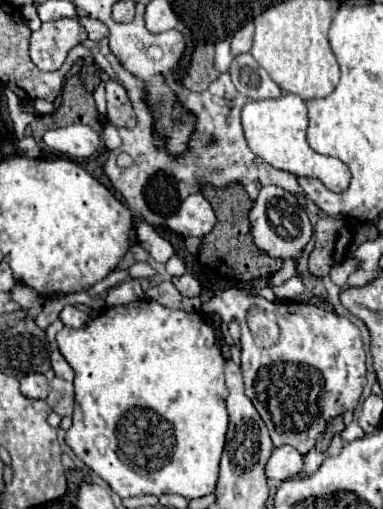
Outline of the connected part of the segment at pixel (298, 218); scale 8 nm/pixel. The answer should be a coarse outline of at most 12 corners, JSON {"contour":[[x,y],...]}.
{"contour":[[263,186],[249,220],[259,250],[301,258],[313,226],[295,194]]}

